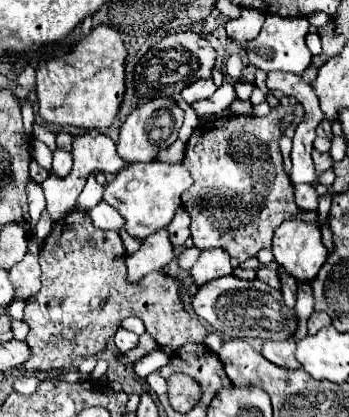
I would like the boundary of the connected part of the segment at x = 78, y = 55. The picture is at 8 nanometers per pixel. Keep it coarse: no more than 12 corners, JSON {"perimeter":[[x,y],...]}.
{"perimeter":[[95,26],[37,68],[47,124],[109,128],[125,96],[127,48]]}

